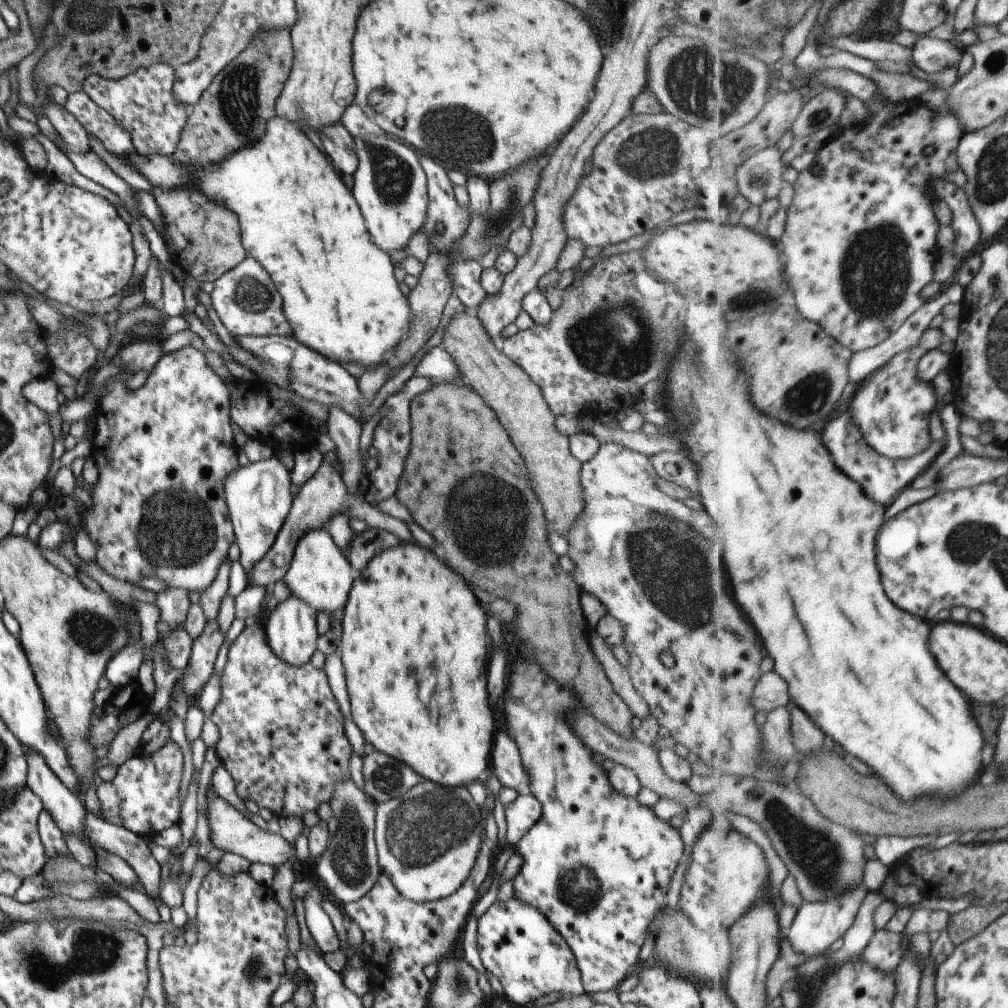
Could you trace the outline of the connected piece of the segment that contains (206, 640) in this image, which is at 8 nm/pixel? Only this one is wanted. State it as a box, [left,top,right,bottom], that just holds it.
[173,619,225,702]

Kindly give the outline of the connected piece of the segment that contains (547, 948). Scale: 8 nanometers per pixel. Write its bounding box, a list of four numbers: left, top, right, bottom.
[477,896,586,1006]

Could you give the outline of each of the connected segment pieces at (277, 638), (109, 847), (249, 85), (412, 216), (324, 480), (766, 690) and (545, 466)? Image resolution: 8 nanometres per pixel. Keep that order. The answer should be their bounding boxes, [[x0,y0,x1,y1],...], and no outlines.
[[264,595,319,666],[84,804,170,924],[171,30,292,166],[352,136,430,252],[248,454,414,587],[754,672,790,713],[440,310,584,538]]

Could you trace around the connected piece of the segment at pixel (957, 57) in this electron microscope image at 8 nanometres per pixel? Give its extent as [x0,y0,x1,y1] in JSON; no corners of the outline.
[913,38,965,73]

